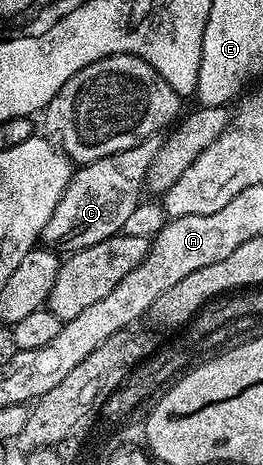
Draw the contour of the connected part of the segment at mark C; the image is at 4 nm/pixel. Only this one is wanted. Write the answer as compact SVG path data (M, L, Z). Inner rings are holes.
M153 136L136 147L128 147L128 151L116 151L79 164L64 195L60 195L60 203L56 203L56 211L52 211L52 219L48 219L41 240L47 246L63 245L70 251L92 247L92 243L100 243L121 233L124 222L143 200L142 189L144 193L148 167L152 167L152 159L156 159L159 144L159 138Z

